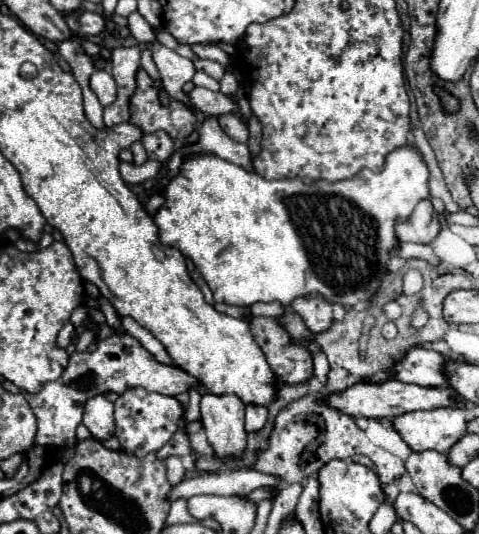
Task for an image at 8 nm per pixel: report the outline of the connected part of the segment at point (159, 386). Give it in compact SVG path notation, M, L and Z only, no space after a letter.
M119 331L107 337L105 341L101 341L95 351L73 353L65 373L57 381L51 381L49 385L45 385L41 393L25 395L31 409L35 411L39 419L37 445L53 449L53 451L75 447L77 443L75 429L79 427L83 419L85 401L97 393L105 393L107 389L121 395L129 387L143 387L145 391L151 391L151 393L177 397L179 393L185 393L189 389L199 389L199 381L175 363L171 365L159 363L135 337L131 337L125 331Z

